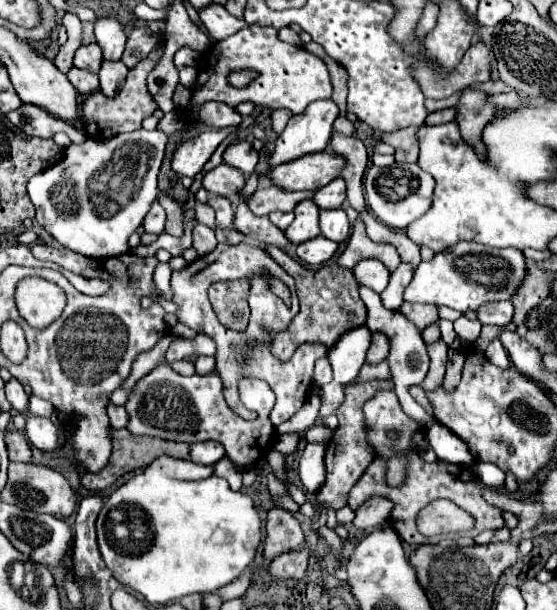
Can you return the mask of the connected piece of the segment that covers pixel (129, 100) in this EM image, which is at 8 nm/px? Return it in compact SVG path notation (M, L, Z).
M157 46L151 54L141 58L135 68L129 70L127 80L125 80L123 90L119 92L119 96L105 98L101 92L95 92L95 94L91 94L91 98L85 98L85 102L81 104L81 110L83 110L83 118L85 118L87 136L111 138L111 136L115 136L119 132L133 132L133 130L141 128L143 118L151 116L153 108L155 108L153 96L147 90L147 74L159 64L159 60L163 58L163 50L165 50L163 46Z

